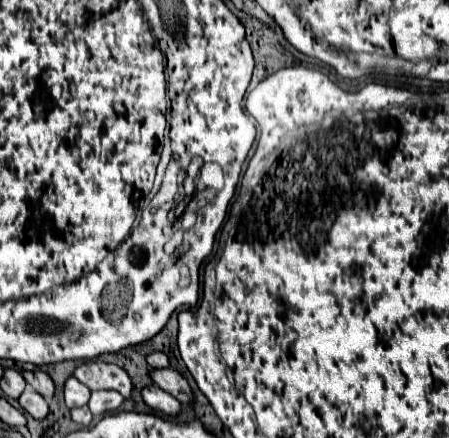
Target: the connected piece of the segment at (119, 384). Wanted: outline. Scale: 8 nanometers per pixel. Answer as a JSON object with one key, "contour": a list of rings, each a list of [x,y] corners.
{"contour":[[[89,361],[83,363],[75,369],[73,373],[83,385],[87,385],[91,391],[99,391],[99,389],[113,389],[119,391],[125,399],[131,397],[133,385],[129,375],[113,365],[113,363],[101,363],[101,361]]]}

